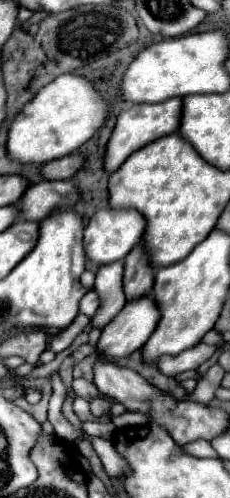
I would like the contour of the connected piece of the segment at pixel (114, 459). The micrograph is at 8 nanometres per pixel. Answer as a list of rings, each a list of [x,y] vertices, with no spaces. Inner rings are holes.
[[[88,437],[106,469],[106,473],[111,478],[126,477],[130,475],[130,467],[122,455],[116,451],[114,443],[110,439],[102,439],[102,437]]]

